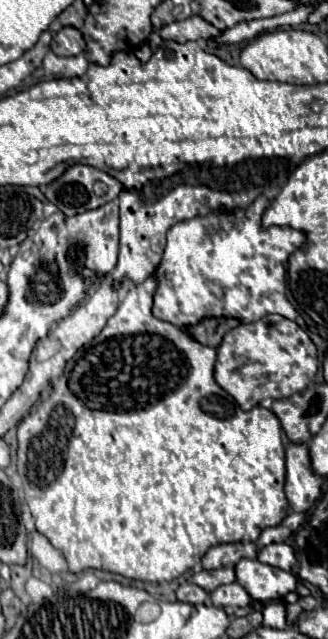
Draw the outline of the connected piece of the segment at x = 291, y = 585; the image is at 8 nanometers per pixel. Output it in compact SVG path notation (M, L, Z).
M239 560L235 566L237 582L251 594L253 600L273 600L295 590L297 580L291 572L261 564L259 560Z

